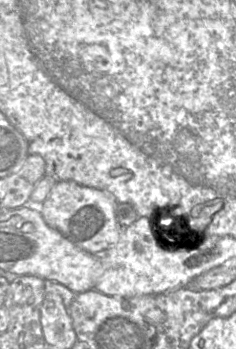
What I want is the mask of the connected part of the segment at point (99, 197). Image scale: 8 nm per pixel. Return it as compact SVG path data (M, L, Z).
M74 181L57 182L46 200L38 206L45 222L77 247L100 255L115 245L123 228L116 218L118 202L103 190L80 185Z

